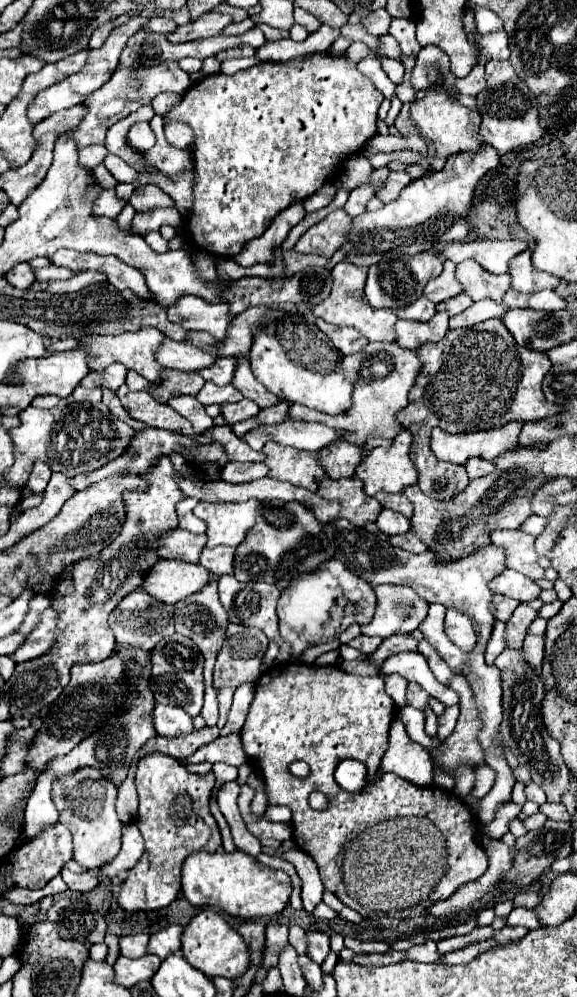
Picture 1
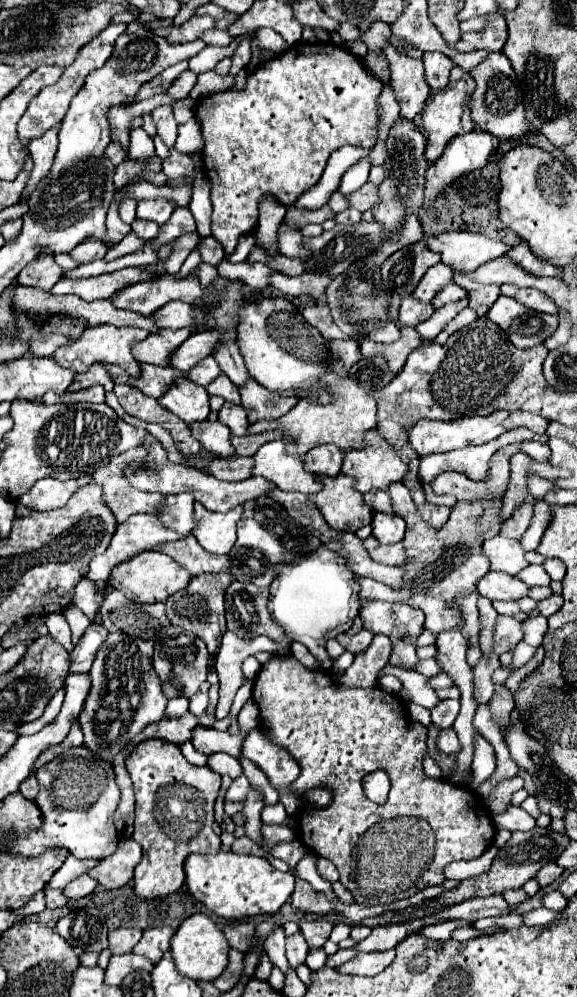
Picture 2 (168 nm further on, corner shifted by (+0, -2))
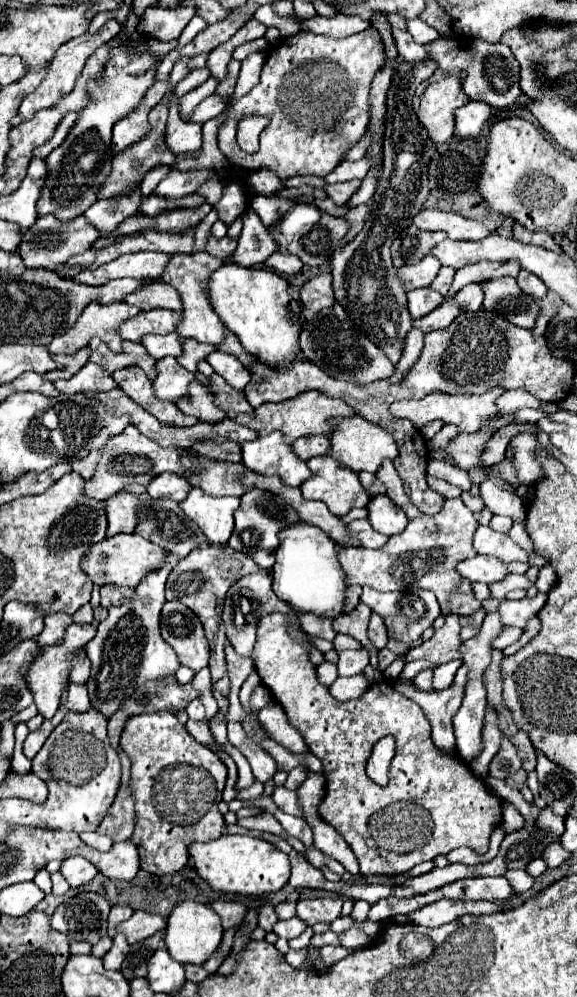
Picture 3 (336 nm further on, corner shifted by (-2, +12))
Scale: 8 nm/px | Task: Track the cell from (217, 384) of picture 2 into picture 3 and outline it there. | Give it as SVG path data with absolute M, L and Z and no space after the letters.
M215 350L215 352L211 352L205 360L207 360L207 362L213 366L213 370L215 370L219 376L223 376L235 390L243 390L243 388L249 384L249 380L251 380L249 370L247 370L235 356L231 356L231 354L225 354L225 352Z

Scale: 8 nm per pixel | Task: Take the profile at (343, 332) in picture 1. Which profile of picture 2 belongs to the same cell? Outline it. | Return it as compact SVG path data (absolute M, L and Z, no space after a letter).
M307 306L303 310L305 320L315 326L327 340L353 340L353 336L345 334L343 330L339 330L339 326L333 322L333 316L329 312L329 306Z

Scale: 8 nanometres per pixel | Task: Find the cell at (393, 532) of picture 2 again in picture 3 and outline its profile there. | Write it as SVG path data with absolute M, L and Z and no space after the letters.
M385 494L373 496L367 504L367 510L369 510L371 526L385 536L401 534L407 526L405 512L393 500L389 500Z

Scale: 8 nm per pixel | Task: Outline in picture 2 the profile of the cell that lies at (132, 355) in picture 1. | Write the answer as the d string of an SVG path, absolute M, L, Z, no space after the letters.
M101 324L97 328L85 328L85 332L81 334L79 340L65 344L53 356L61 366L73 368L75 372L87 372L95 362L105 362L105 364L121 366L131 376L141 376L141 364L135 360L131 348L133 348L133 344L145 340L145 336L149 336L149 332L143 330L143 328L137 328L137 326L117 328L117 326L111 326L111 324L107 324L107 326Z

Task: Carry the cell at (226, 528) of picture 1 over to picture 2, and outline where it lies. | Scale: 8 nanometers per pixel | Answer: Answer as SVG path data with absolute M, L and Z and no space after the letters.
M195 504L197 528L193 536L209 554L227 554L235 544L235 524L243 514L243 506L235 506L225 514L209 512Z

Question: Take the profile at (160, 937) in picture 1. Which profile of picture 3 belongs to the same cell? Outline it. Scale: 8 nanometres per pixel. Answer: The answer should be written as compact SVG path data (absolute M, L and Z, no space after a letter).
M137 910L137 912L133 912L133 916L129 920L119 924L117 932L125 934L129 944L135 944L135 942L141 942L141 940L153 936L155 932L165 930L165 924L167 924L165 918L161 918L157 914L149 914L149 912Z

